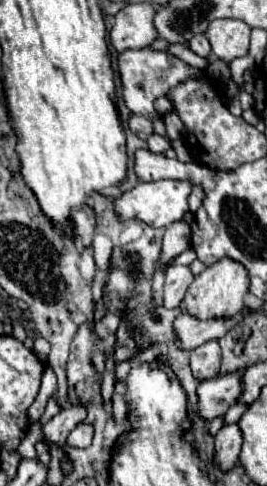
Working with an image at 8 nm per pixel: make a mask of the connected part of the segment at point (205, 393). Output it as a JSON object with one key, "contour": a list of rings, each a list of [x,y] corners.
{"contour":[[[240,370],[234,374],[216,376],[212,380],[204,380],[198,390],[198,414],[206,422],[216,416],[224,416],[230,406],[236,404],[240,394]]]}

